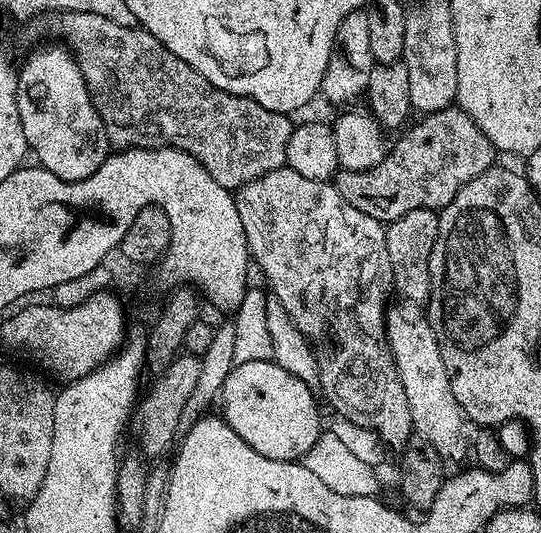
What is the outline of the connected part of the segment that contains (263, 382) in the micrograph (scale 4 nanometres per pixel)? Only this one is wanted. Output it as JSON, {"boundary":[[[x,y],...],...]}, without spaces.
{"boundary":[[[248,361],[235,365],[228,373],[224,388],[226,397],[226,412],[224,418],[230,428],[256,453],[262,457],[268,457],[272,461],[281,463],[292,463],[305,460],[307,453],[316,445],[316,441],[324,434],[322,427],[322,415],[318,412],[319,400],[313,386],[305,384],[304,381],[280,368],[276,362]]]}

